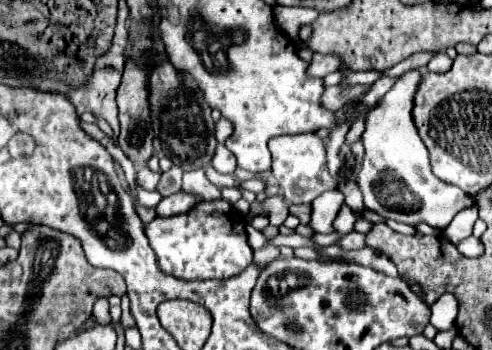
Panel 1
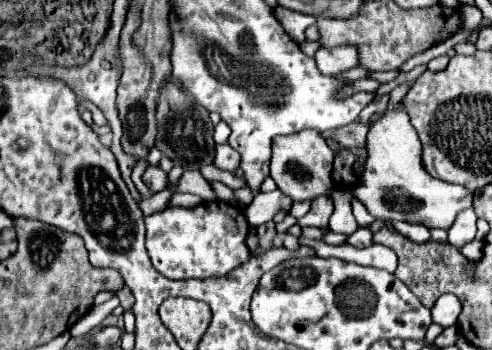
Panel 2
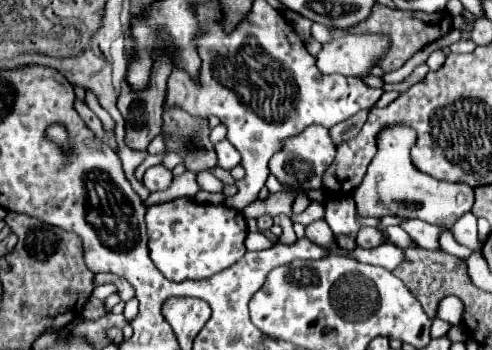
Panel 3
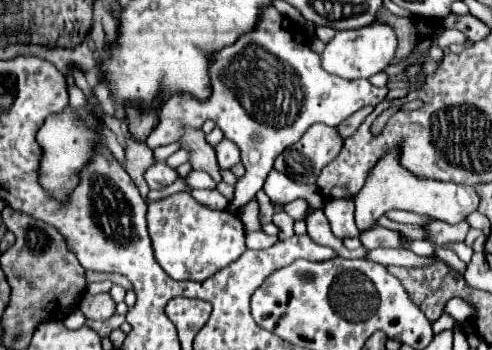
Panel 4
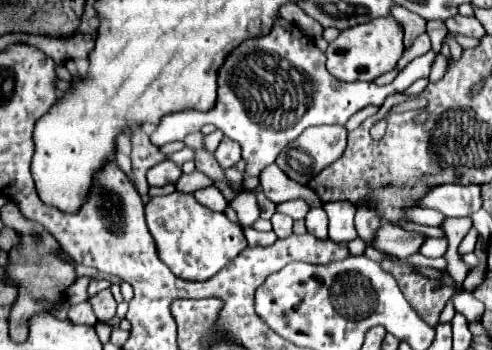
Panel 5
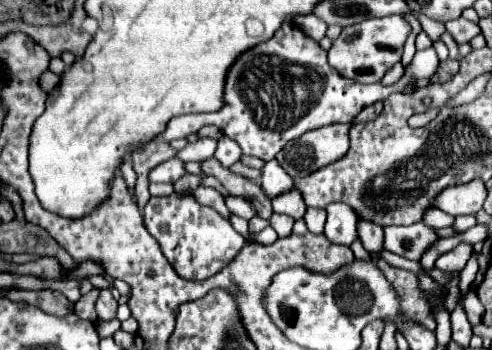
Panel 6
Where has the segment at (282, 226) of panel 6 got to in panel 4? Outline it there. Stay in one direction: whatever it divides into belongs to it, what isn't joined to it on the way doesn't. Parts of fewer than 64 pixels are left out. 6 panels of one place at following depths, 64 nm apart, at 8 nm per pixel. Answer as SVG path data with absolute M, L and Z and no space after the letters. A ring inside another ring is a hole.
M276 210L276 214L274 214L274 220L272 220L276 226L278 226L278 238L280 240L286 240L286 238L290 238L292 234L294 234L294 230L292 230L292 226L294 226L294 220L286 214L286 212L282 212L282 210Z

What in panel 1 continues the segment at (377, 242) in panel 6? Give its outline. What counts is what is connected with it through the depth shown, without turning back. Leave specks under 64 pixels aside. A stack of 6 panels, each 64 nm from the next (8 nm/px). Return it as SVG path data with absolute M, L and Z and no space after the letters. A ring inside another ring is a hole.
M422 70L402 74L390 92L368 112L366 130L362 134L366 154L356 184L364 196L364 206L382 218L392 218L412 226L426 222L444 230L460 210L474 204L474 198L452 184L444 184L430 170L426 156L428 150L412 120L412 98L420 76Z

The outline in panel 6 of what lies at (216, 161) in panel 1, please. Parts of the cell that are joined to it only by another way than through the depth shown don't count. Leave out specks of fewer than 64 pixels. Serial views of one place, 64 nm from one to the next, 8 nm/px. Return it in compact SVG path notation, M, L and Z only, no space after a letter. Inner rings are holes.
M222 136L222 138L218 140L216 158L218 158L226 168L230 168L234 162L238 162L240 156L242 156L242 150L240 150L240 146L238 146L234 140L230 140L228 136Z

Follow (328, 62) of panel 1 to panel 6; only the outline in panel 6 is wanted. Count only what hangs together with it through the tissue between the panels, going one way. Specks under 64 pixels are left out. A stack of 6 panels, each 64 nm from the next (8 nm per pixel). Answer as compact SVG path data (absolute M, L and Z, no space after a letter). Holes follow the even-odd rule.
M400 14L364 20L360 24L352 24L342 30L342 34L334 40L332 48L328 50L328 62L342 74L356 82L380 82L382 76L396 64L402 56L404 42L412 26Z

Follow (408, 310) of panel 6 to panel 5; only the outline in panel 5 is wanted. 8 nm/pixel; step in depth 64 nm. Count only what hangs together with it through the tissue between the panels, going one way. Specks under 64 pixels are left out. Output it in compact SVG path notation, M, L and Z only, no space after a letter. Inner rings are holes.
M382 262L382 268L396 278L404 298L408 300L408 304L416 312L420 312L424 322L428 326L436 328L438 326L438 316L440 316L444 304L448 302L448 298L454 292L452 278L444 272L444 278L440 282L428 280L428 278L420 276L418 272L414 272L412 268L396 266L392 262Z

